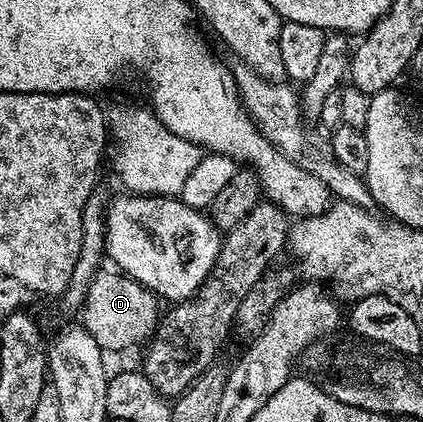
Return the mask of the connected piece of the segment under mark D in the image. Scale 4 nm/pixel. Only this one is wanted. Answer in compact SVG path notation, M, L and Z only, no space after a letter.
M101 270L92 279L84 306L79 313L82 327L95 338L102 351L109 354L131 348L145 338L150 339L159 321L159 302L155 294L131 277L110 271Z

